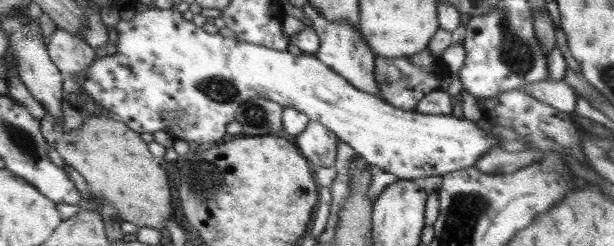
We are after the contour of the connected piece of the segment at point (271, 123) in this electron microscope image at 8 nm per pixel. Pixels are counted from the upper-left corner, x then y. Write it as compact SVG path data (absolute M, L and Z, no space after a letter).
M254 97L246 100L237 108L236 119L242 124L244 136L272 135L284 129L284 110L285 108L277 101L271 101L264 97Z

